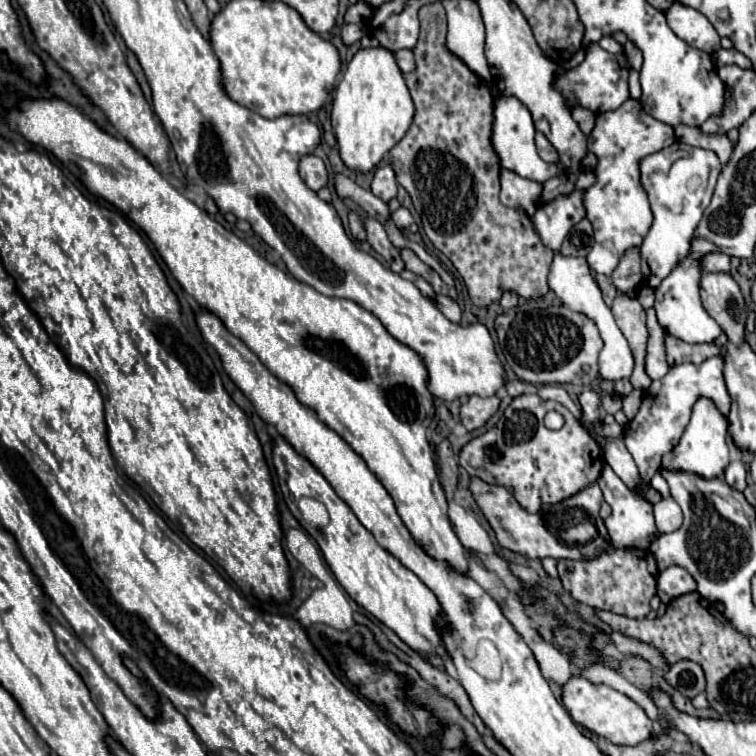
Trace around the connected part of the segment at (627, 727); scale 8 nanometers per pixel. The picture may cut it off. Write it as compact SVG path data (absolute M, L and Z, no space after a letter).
M573 676L563 686L563 704L573 722L581 724L583 728L591 730L597 736L607 738L613 744L637 746L639 742L647 740L653 734L653 722L637 702L609 686L595 686L587 682L583 676Z

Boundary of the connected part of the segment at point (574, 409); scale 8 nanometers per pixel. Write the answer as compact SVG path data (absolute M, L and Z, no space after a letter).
M552 384L543 385L539 391L540 397L543 400L554 400L565 406L577 420L581 420L581 409L564 390L562 385Z

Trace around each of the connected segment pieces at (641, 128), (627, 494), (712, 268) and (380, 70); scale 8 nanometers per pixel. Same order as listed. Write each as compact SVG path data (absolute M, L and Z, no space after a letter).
M627 98L617 110L603 112L597 116L595 128L587 138L587 148L597 156L595 184L583 194L587 220L595 232L595 246L587 256L593 272L611 276L621 256L641 246L645 234L651 228L651 208L645 190L639 186L639 160L653 152L659 152L675 142L673 128L647 114L639 100Z
M609 464L603 466L597 484L599 484L601 492L603 492L603 500L605 500L605 502L611 506L611 510L613 510L611 516L607 516L607 518L603 520L603 524L605 524L605 528L607 528L607 534L609 534L609 544L611 544L613 548L631 548L631 546L633 546L633 548L649 548L651 542L659 536L659 530L657 530L657 526L655 526L655 520L653 520L653 506L651 506L647 500L635 496L635 494L625 486L625 482L611 470Z
M715 252L703 258L703 270L705 272L729 272L731 270L731 258L727 254Z
M361 48L347 64L341 82L335 88L331 122L343 162L361 172L369 172L409 130L413 120L413 100L403 80L403 72L395 62L395 54L387 48Z

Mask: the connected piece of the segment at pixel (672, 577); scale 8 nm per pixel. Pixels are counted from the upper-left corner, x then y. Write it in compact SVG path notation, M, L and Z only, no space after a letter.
M671 566L657 576L657 596L661 598L663 604L671 602L671 598L683 596L693 590L695 590L695 580L679 566Z

